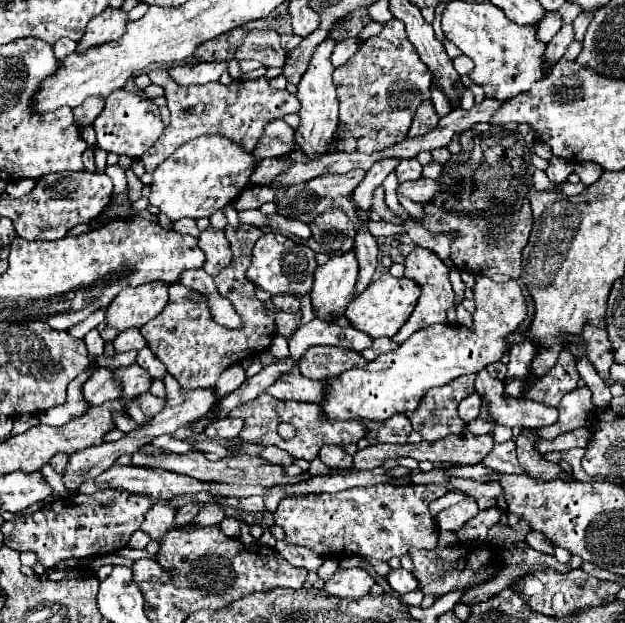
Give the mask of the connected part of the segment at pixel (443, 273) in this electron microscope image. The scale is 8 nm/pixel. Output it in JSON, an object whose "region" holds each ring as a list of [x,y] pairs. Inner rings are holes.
{"region":[[[415,247],[407,261],[405,261],[405,277],[407,279],[413,279],[419,287],[421,287],[421,297],[417,301],[417,307],[415,311],[411,313],[411,317],[407,319],[407,323],[399,329],[399,333],[393,337],[393,343],[403,343],[405,339],[409,339],[415,331],[419,329],[425,329],[433,323],[445,323],[447,321],[447,309],[453,305],[453,287],[449,283],[449,269],[445,267],[445,263],[431,251],[427,249],[421,249],[421,247]]]}

